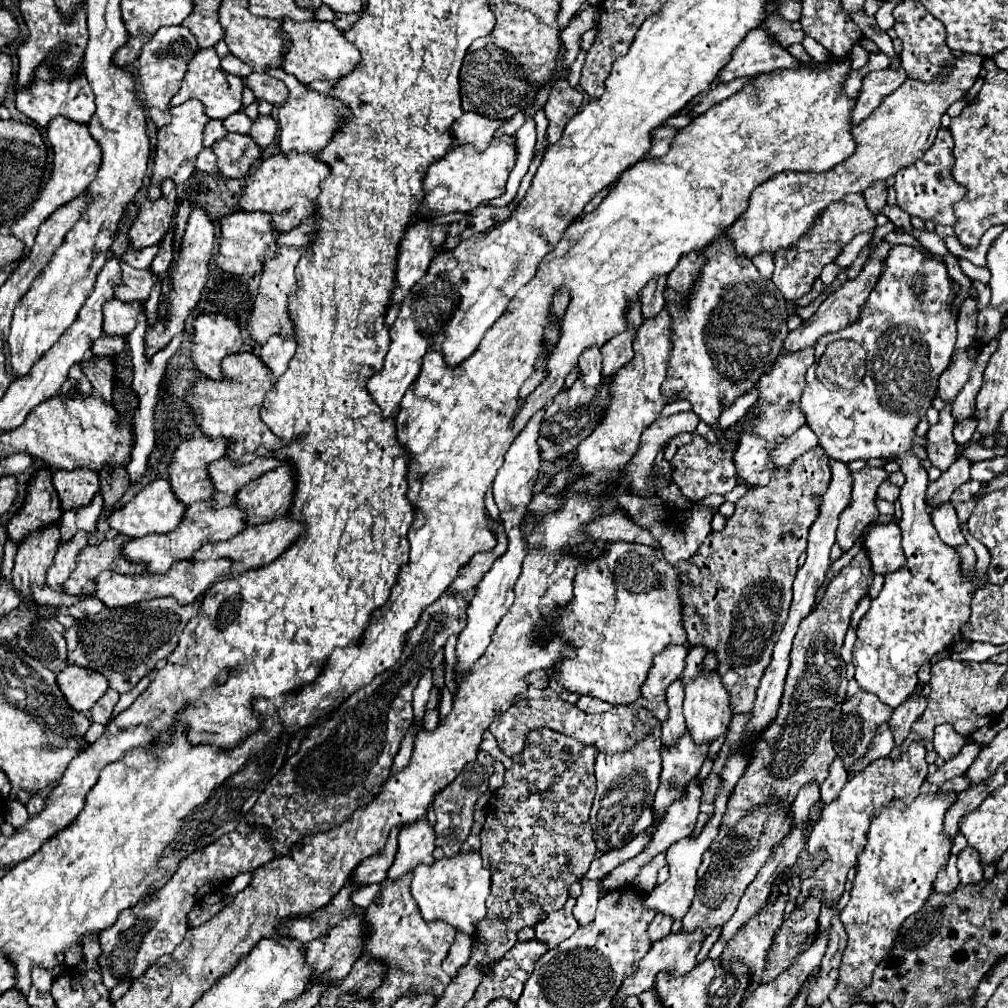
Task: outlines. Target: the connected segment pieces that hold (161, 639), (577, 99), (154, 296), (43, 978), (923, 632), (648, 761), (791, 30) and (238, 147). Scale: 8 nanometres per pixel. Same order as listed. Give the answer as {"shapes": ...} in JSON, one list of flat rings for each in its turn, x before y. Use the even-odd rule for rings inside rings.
{"shapes":[[[164,597,120,609,104,609,102,613,82,619,74,627,66,629,64,637,68,643,68,661,104,673,112,689,118,693,128,693,146,673,156,667,160,659,172,653,186,621,192,619,198,607,200,599,194,605,182,607,176,603,176,599]],[[558,81,548,97,548,103,544,107,548,117,548,141,556,143,566,127,566,123,578,113,582,107,582,95,578,89,570,87,568,81]],[[158,282,154,289,152,289,150,293,150,297,148,301,146,301,146,318,147,318,147,325,154,325,157,320,157,308,158,302,161,295,161,282]],[[34,969,34,971,32,971,32,985,34,985,38,991,50,991,50,987,52,987,52,975,50,975,50,971]],[[894,245,886,259,886,271,878,279,874,291,870,293,868,301,864,303,864,309,860,313,860,321,854,325,848,325,848,329,842,329,840,333,820,337,816,343,816,361,824,353,826,345,838,339,852,339,860,343,866,349,866,375,864,379,846,389,826,389,818,377,814,363,806,373,806,389,802,397,802,409,808,417,808,425,812,431,816,431,820,445,824,447,826,455,836,461,854,461,854,459,886,459,896,461,900,465,900,471,906,475,906,483,900,489,900,503,902,503,902,517,898,527,902,529,902,549,906,555,906,565,894,573,886,575,884,587,876,599,872,599,872,605,868,613,862,617,860,625,856,627,856,643,852,649,852,663,856,665,856,681,862,691,874,693,882,703,890,707,898,707,904,703,912,691,918,685,918,669,928,663,928,659,944,649,948,649,954,641,954,637,960,633,960,627,970,617,970,591,972,591,972,579,974,571,966,577,960,569,960,555,956,549,940,541,932,519,930,519,930,507,926,505,926,485,928,485,928,473,922,467,922,461,912,453,914,437,916,437,916,425,926,415,926,411,932,407,932,401,938,391,938,377,948,367,950,357,954,353,956,343,956,315,952,313,950,305,954,301,954,293,950,291,950,279,946,265,938,259,926,259,918,249,912,245],[916,277,924,277,924,297,916,301,912,297,912,281]],[[654,729,652,735,648,735,630,751,614,755,600,753,596,757,596,797,592,803,590,825,598,851,608,853,620,849,654,823,652,801,660,775,660,751,660,729]],[[772,15,766,19,764,27,784,45,784,47,790,47,792,43,802,43,804,39,804,31,802,31,802,25,800,23,786,23,786,21,780,21,780,19,774,19]],[[228,133,224,139,216,141,212,151,218,157,218,169,224,177,242,179,248,175,252,165,260,159,260,147,250,135]]]}

